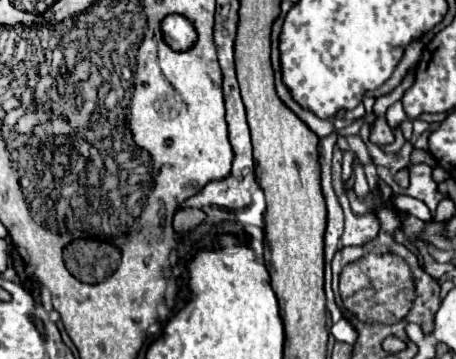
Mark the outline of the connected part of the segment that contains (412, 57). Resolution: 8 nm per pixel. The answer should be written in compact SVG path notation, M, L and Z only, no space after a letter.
M414 40L414 44L410 44L410 48L406 48L406 56L402 56L402 60L400 60L398 68L394 70L394 74L390 76L390 80L386 80L380 88L366 92L365 96L378 98L388 94L388 92L392 92L392 90L402 82L402 78L404 78L404 76L418 64L418 60L420 60L420 52L422 52L422 42L420 42L420 40Z

